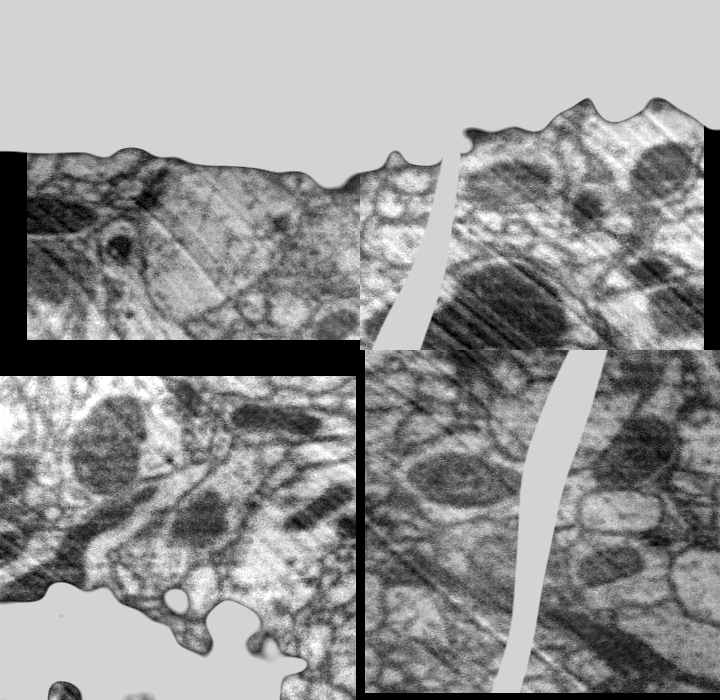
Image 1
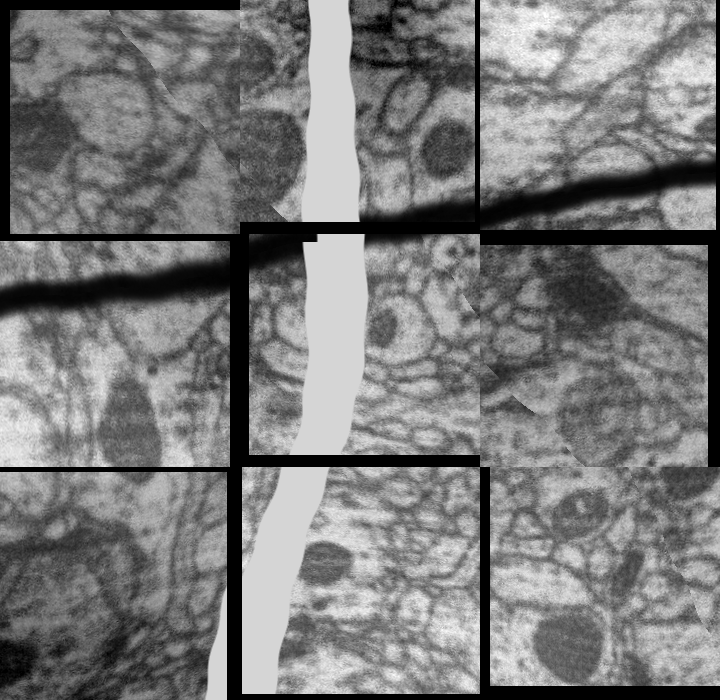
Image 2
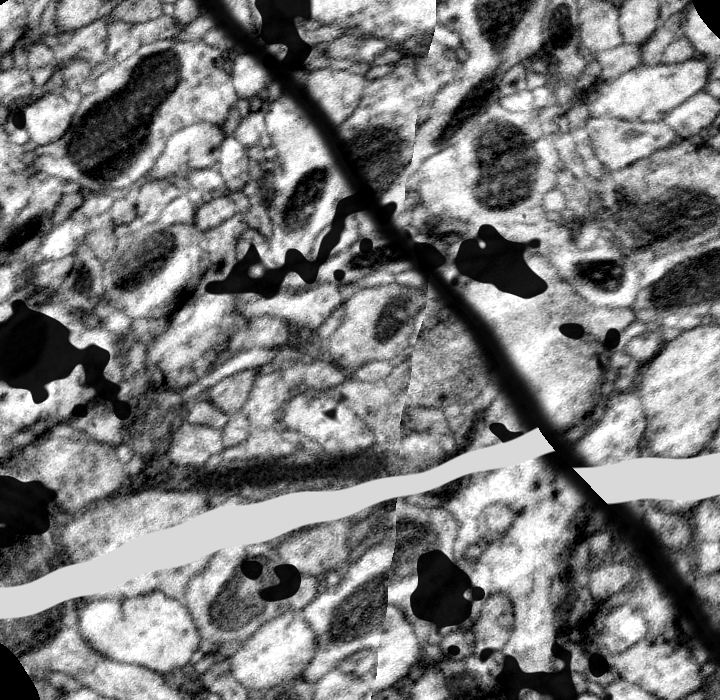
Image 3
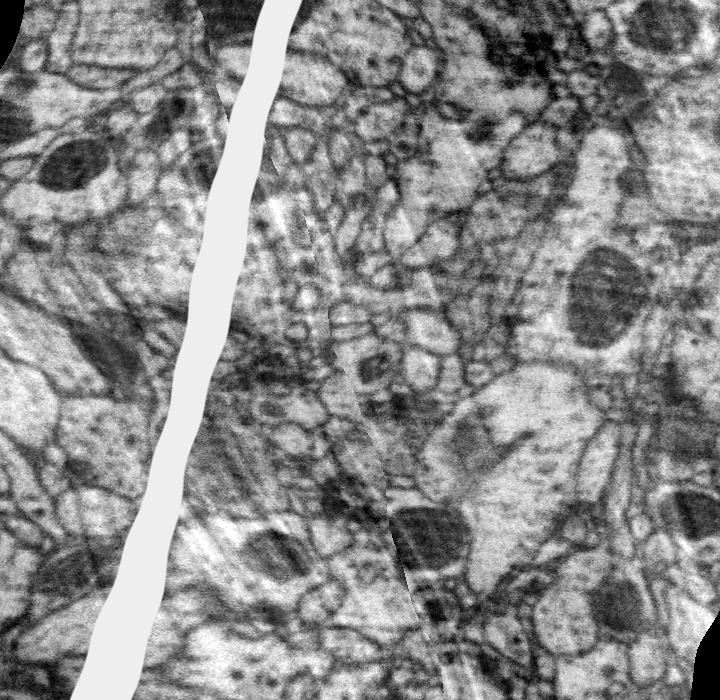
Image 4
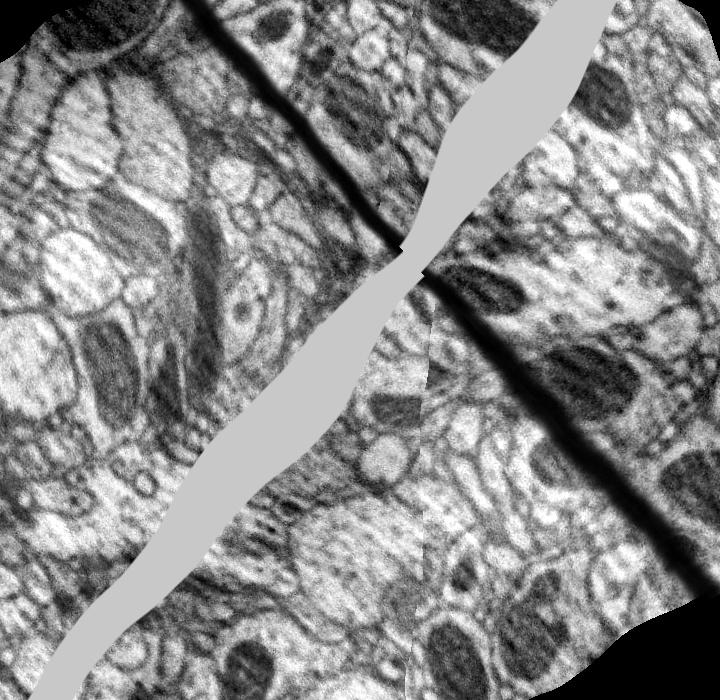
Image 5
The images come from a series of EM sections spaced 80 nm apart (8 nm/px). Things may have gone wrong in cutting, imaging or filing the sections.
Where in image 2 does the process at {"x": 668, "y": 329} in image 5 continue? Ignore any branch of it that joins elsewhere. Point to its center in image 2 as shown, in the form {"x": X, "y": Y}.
{"x": 218, "y": 545}

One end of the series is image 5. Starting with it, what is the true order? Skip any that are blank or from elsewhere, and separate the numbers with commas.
5, 3, 1, 4, 2

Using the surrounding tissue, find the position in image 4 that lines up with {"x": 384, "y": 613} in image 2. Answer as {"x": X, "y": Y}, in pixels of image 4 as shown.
{"x": 447, "y": 68}

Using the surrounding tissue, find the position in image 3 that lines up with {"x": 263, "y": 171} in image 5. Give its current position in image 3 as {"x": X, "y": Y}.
{"x": 191, "y": 413}

